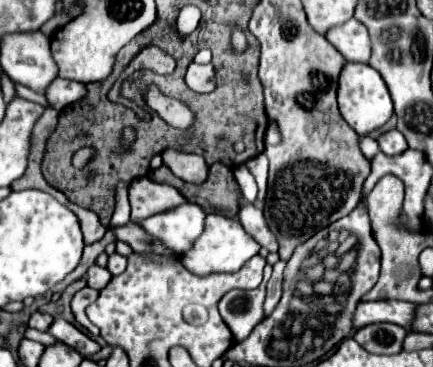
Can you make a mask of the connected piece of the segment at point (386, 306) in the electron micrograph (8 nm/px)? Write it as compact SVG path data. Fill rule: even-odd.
M376 300L376 302L360 302L354 312L352 326L354 330L376 324L376 322L392 322L404 328L410 328L414 320L416 304L400 302L400 300Z

